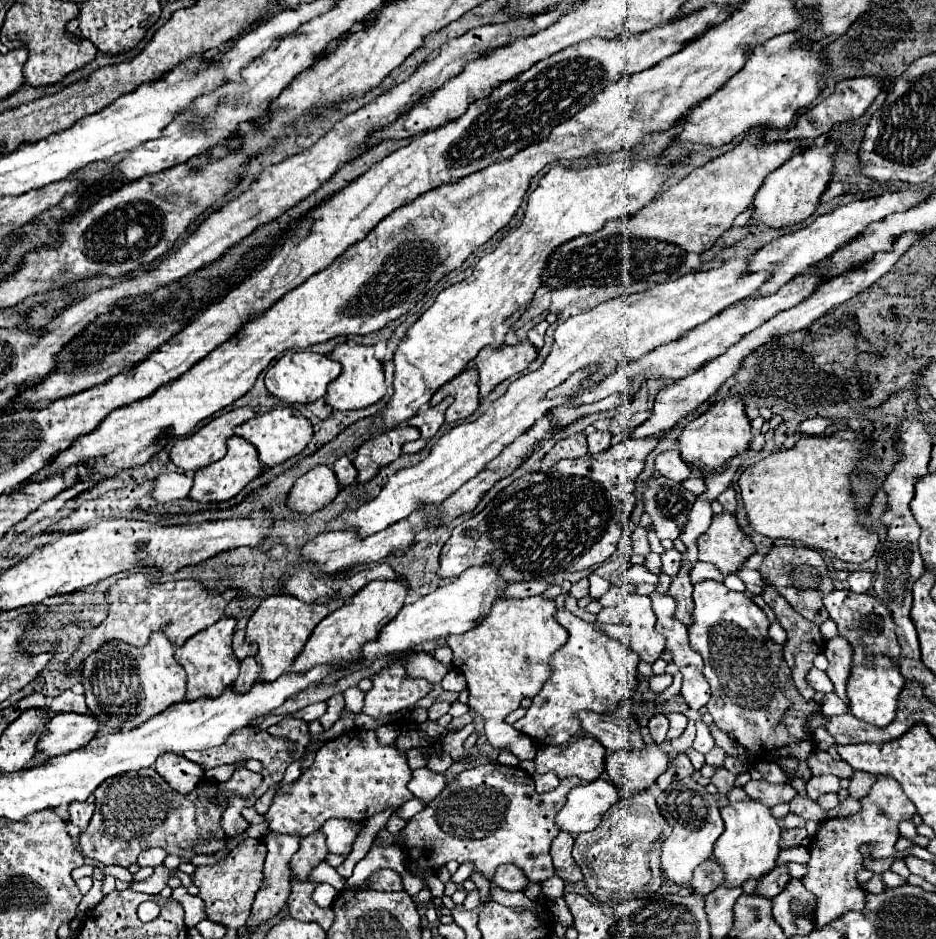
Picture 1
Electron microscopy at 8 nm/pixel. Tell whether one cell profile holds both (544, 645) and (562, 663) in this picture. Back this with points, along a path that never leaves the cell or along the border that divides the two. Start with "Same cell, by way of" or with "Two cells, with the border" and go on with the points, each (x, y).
Two cells, with the border (544, 684), (553, 672), (551, 667), (553, 655), (563, 648), (563, 645), (567, 643), (569, 638), (567, 629), (557, 621)

